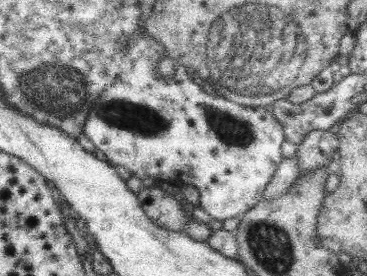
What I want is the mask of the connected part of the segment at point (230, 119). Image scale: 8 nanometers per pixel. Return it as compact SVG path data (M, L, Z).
M149 32L133 36L126 49L121 75L94 103L84 133L107 155L107 161L125 167L141 180L152 177L160 182L194 185L201 194L201 207L212 218L224 222L245 216L266 199L269 184L284 162L283 145L288 140L285 126L276 116L274 105L245 107L227 97L217 97L193 81L194 77L183 64L178 65L175 75L162 76L159 66L166 55L165 44Z

